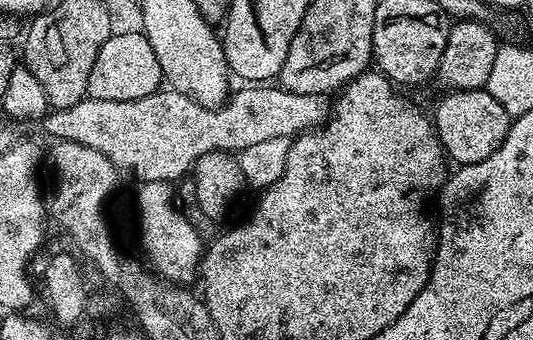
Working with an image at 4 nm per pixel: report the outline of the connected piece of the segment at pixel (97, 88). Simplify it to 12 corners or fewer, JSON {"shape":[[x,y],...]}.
{"shape":[[142,30],[113,33],[87,94],[137,101],[160,90],[163,70]]}

